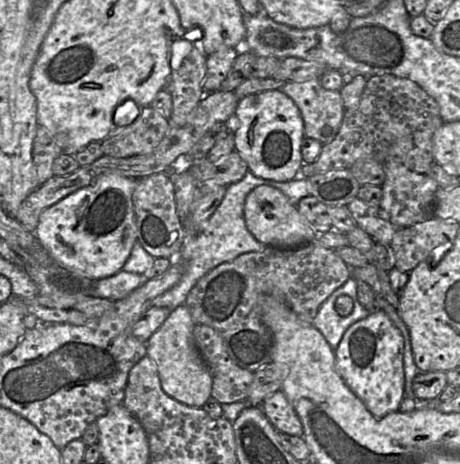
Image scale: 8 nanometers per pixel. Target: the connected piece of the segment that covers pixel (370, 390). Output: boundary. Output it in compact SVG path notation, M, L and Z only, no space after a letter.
M377 309L353 323L334 350L337 373L375 418L398 411L405 397L403 349L400 330L383 310Z

